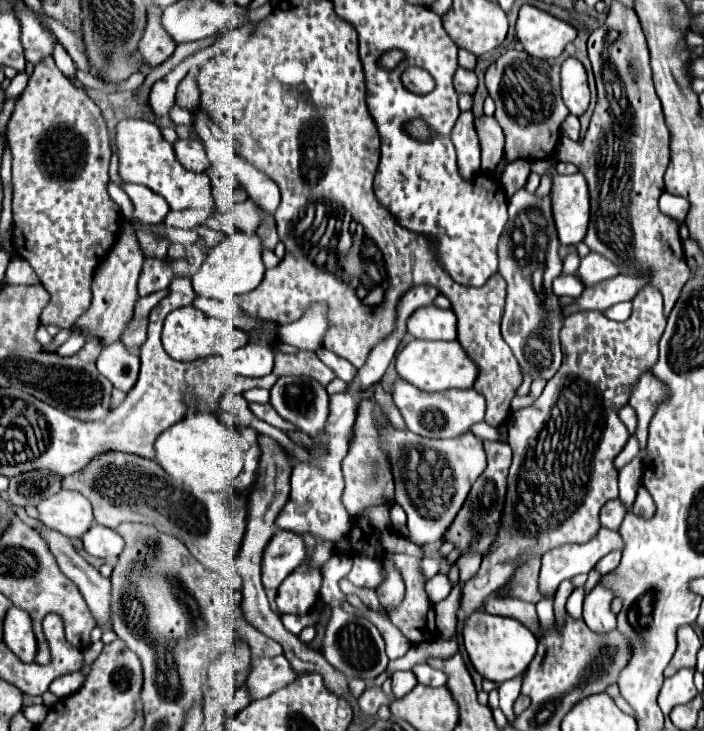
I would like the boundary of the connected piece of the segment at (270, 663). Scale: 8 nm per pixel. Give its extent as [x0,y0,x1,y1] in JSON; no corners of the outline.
[246,655,296,699]

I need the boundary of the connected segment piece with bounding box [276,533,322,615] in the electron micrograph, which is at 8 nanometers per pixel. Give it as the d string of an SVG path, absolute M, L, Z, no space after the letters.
M306 533L302 537L304 537L306 547L308 547L308 559L290 577L286 577L282 581L282 585L278 587L276 607L278 607L280 615L284 615L284 613L304 615L304 613L314 609L314 605L318 601L318 595L320 595L320 583L322 583L320 569L312 571L308 567L310 555L314 553L314 547L320 539L314 537L314 535L306 535Z

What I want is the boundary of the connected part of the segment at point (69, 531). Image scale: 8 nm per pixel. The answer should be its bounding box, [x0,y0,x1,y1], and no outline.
[38,491,92,537]

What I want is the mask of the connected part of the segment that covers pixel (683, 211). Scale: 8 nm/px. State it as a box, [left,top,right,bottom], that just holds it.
[660,195,688,221]

